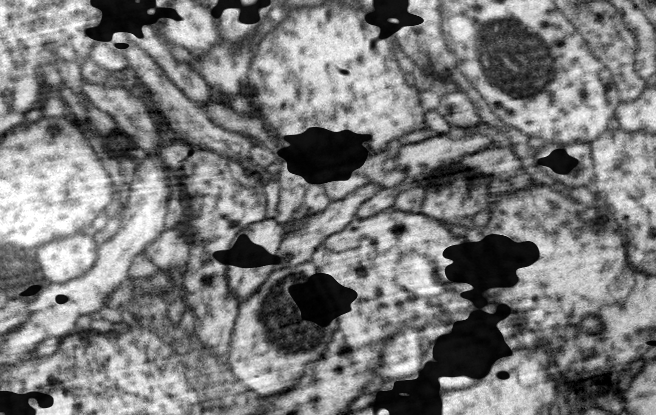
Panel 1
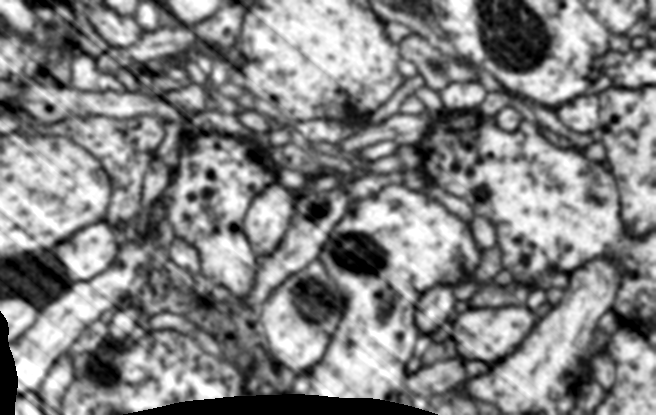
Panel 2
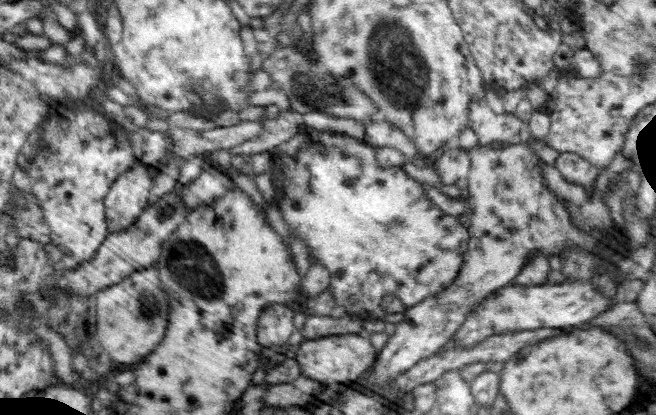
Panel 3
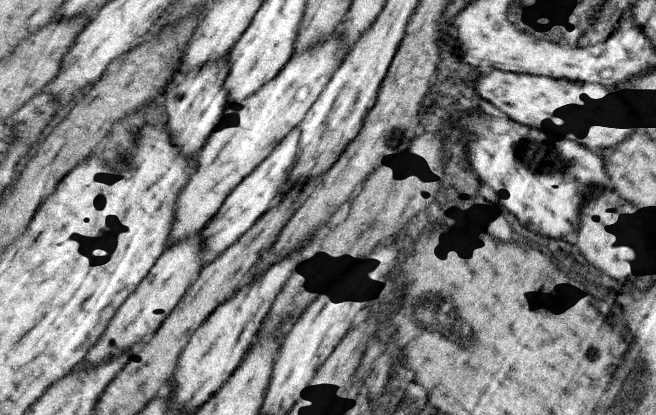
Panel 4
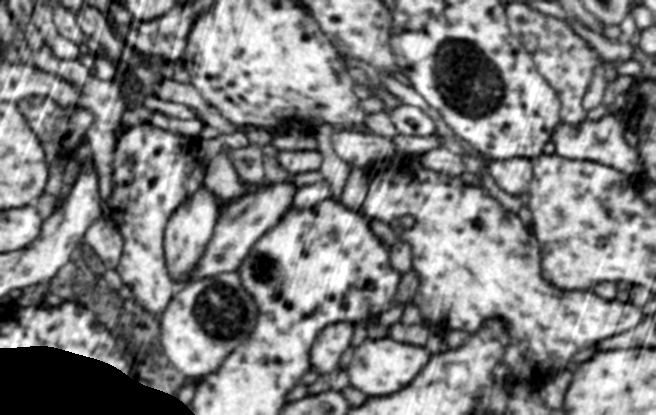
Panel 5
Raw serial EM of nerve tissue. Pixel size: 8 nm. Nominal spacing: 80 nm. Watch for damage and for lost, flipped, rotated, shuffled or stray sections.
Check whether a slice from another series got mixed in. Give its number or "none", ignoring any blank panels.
4

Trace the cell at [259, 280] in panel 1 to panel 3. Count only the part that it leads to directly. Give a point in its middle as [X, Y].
[129, 196]

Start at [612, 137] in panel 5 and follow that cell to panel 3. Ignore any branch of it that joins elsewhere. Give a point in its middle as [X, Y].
[504, 128]

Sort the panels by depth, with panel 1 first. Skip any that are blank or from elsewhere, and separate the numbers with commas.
1, 5, 2, 3

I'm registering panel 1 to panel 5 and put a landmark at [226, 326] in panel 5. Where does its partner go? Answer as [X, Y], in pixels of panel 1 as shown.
[296, 331]

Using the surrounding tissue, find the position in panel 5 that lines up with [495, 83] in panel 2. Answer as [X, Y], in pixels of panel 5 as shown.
[445, 126]

